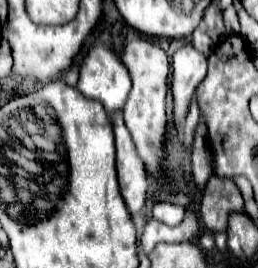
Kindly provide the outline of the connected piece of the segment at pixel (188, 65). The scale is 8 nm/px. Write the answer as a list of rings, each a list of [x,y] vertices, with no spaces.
[[[190,45],[178,49],[172,57],[172,93],[174,93],[174,119],[180,121],[186,115],[188,103],[204,79],[206,59],[202,53],[194,53]]]

